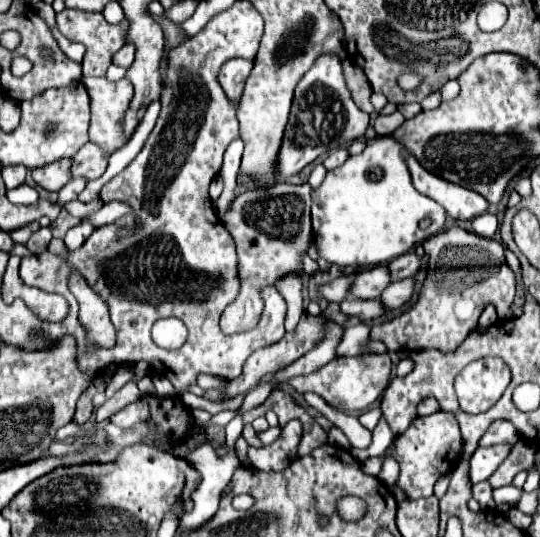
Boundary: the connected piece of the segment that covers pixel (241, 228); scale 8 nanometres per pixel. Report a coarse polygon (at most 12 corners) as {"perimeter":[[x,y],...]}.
{"perimeter":[[311,185],[237,195],[223,217],[243,287],[221,317],[249,331],[259,287],[301,269]]}

